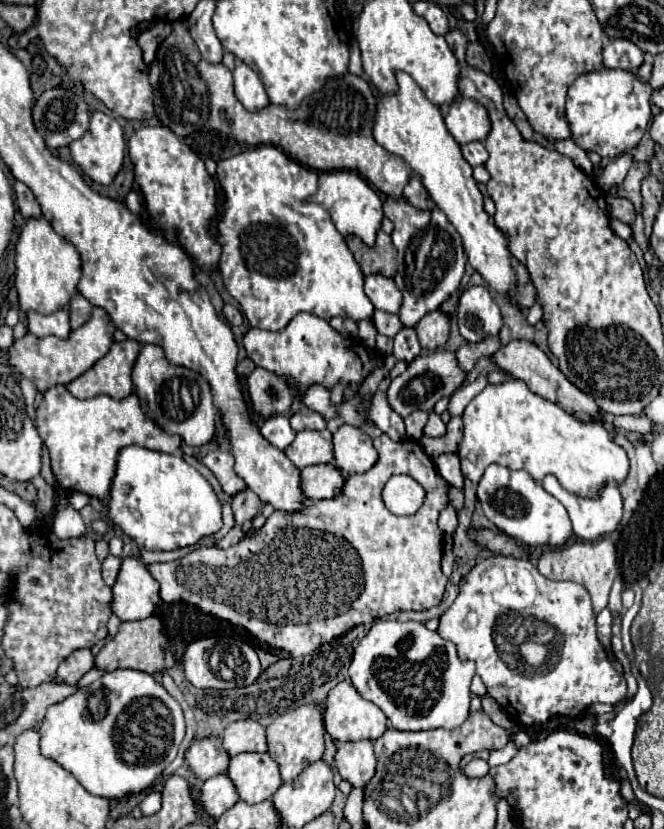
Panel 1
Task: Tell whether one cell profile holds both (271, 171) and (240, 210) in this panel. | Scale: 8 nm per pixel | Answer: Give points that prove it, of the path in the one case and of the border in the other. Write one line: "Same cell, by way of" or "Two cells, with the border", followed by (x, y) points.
Same cell, by way of (259, 192)

